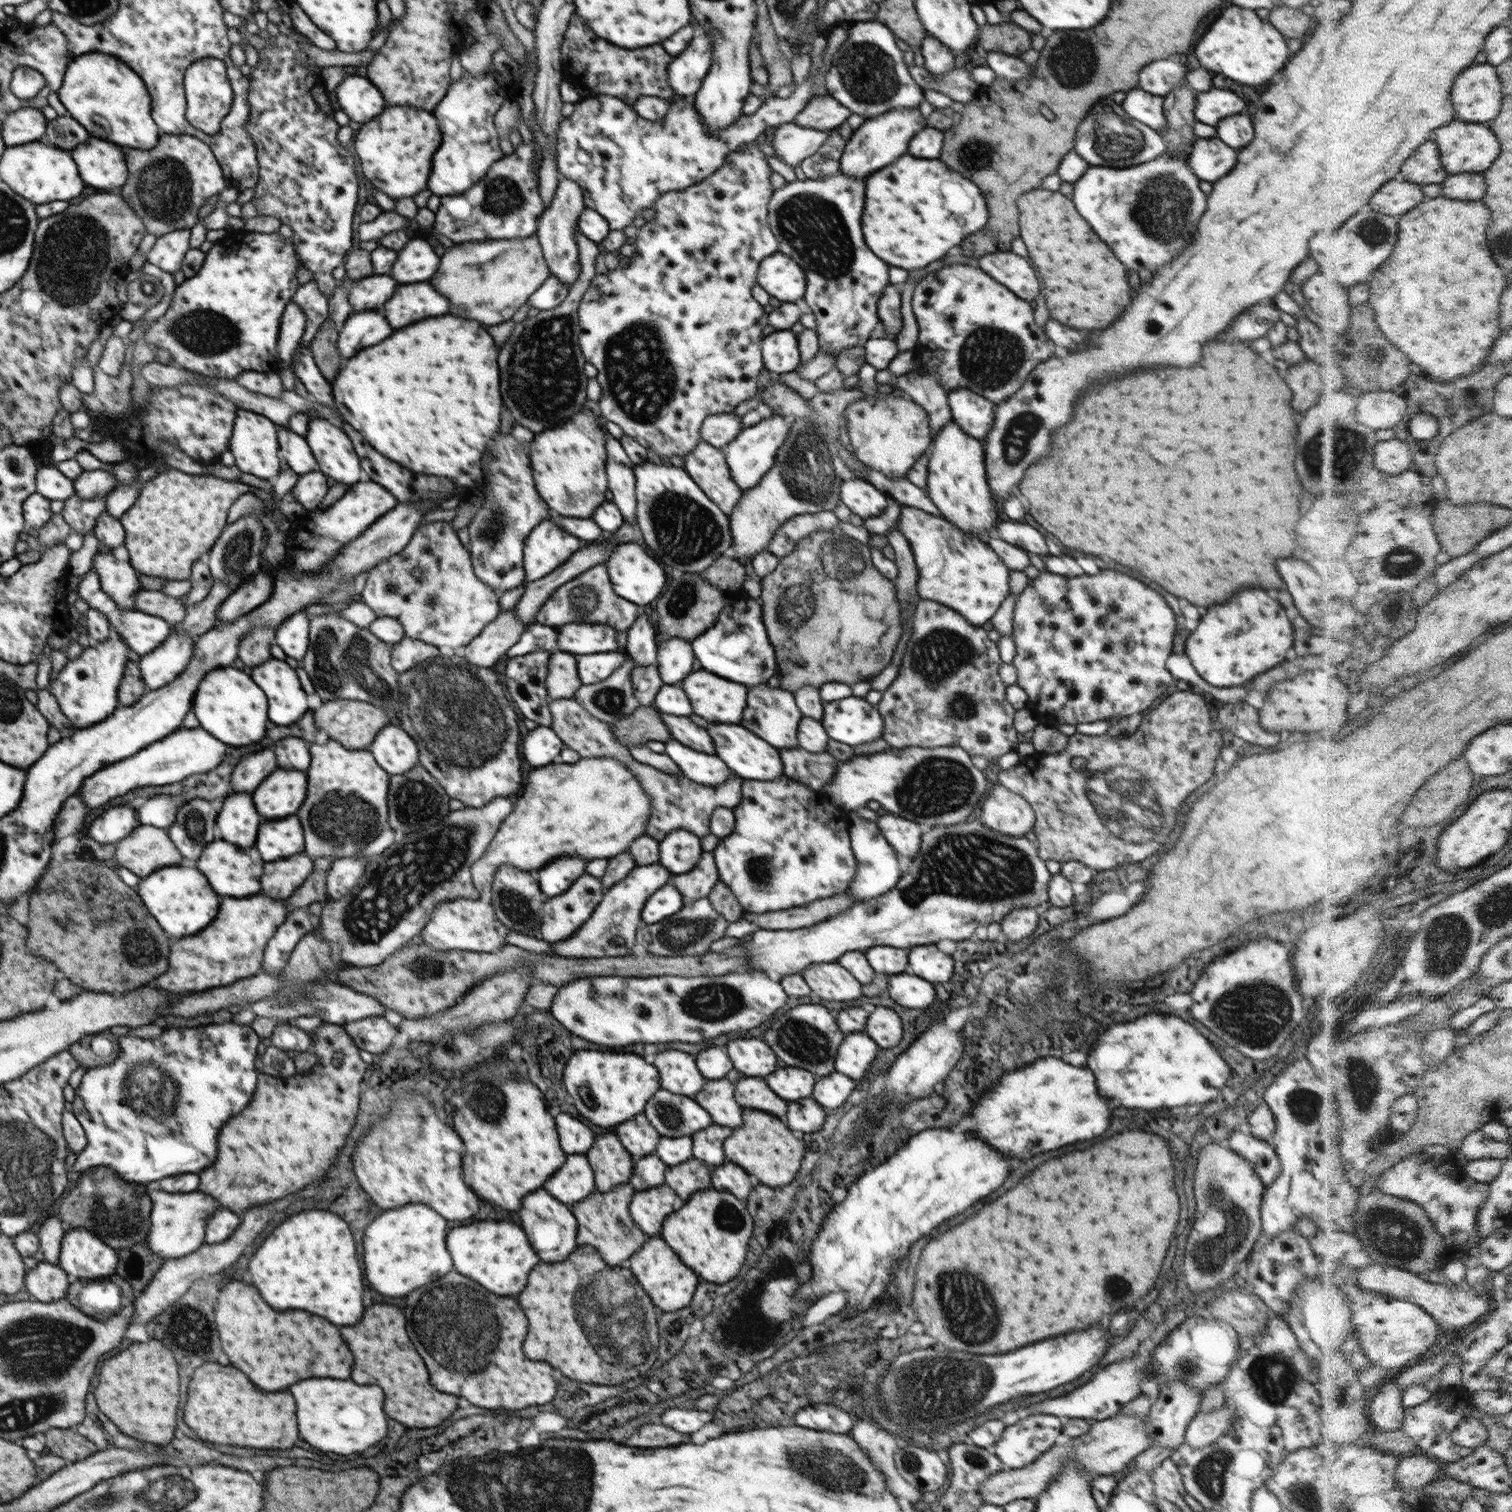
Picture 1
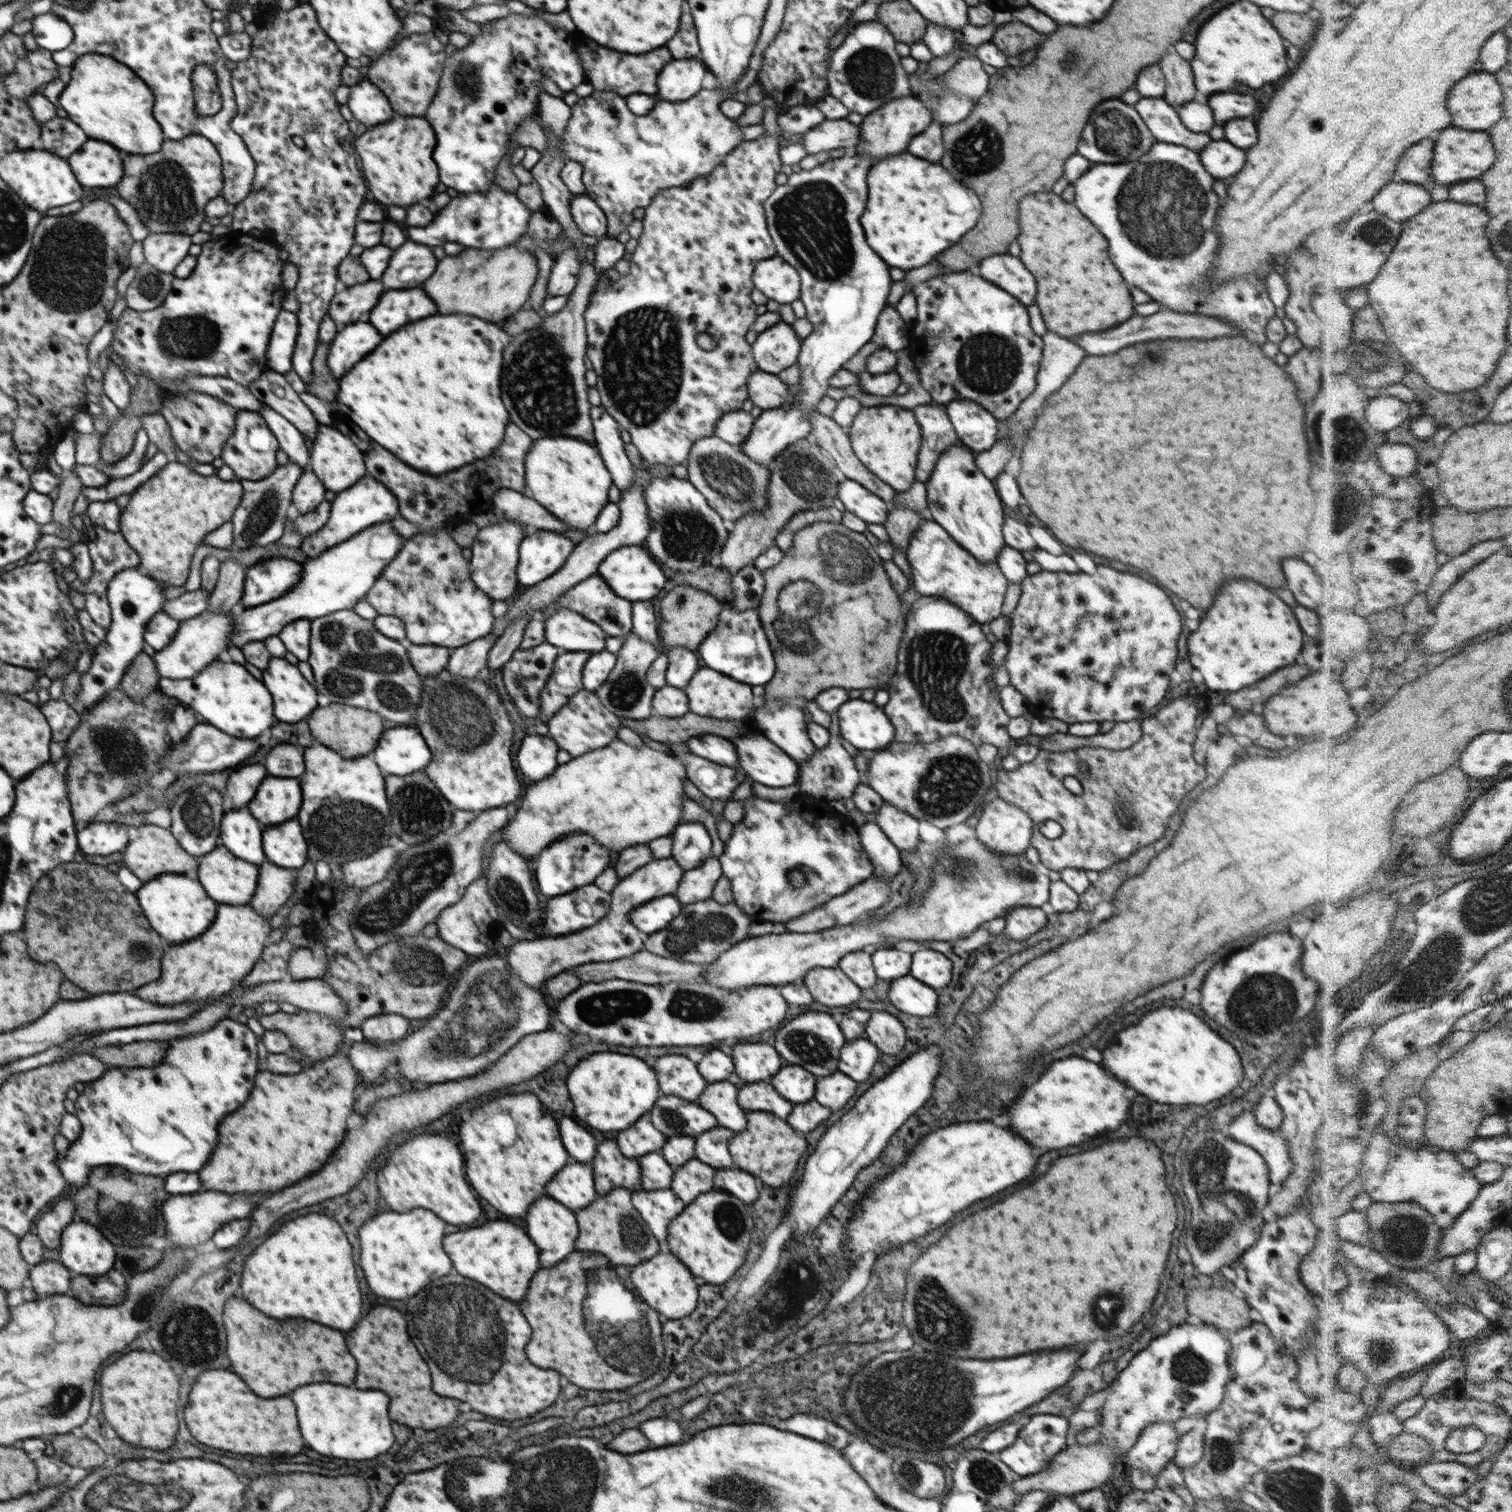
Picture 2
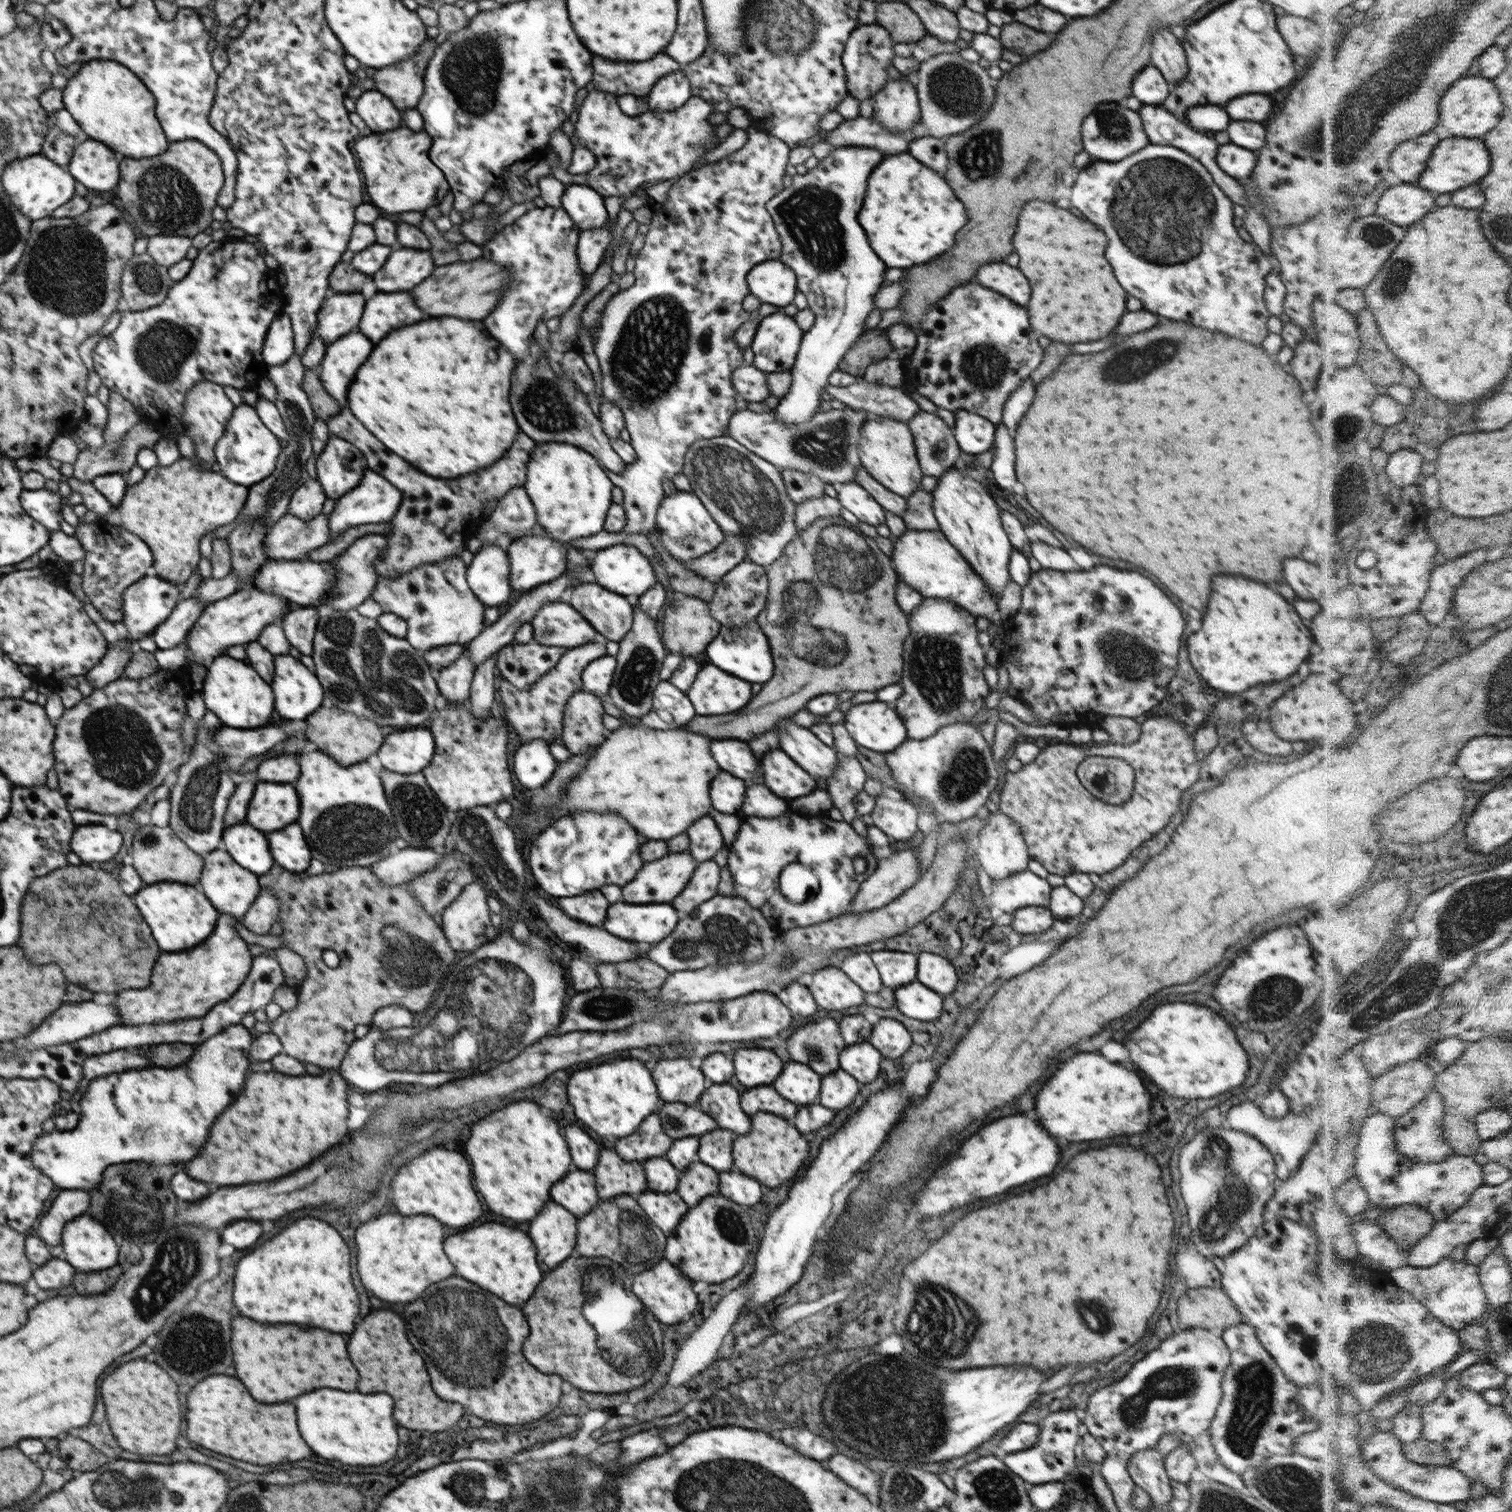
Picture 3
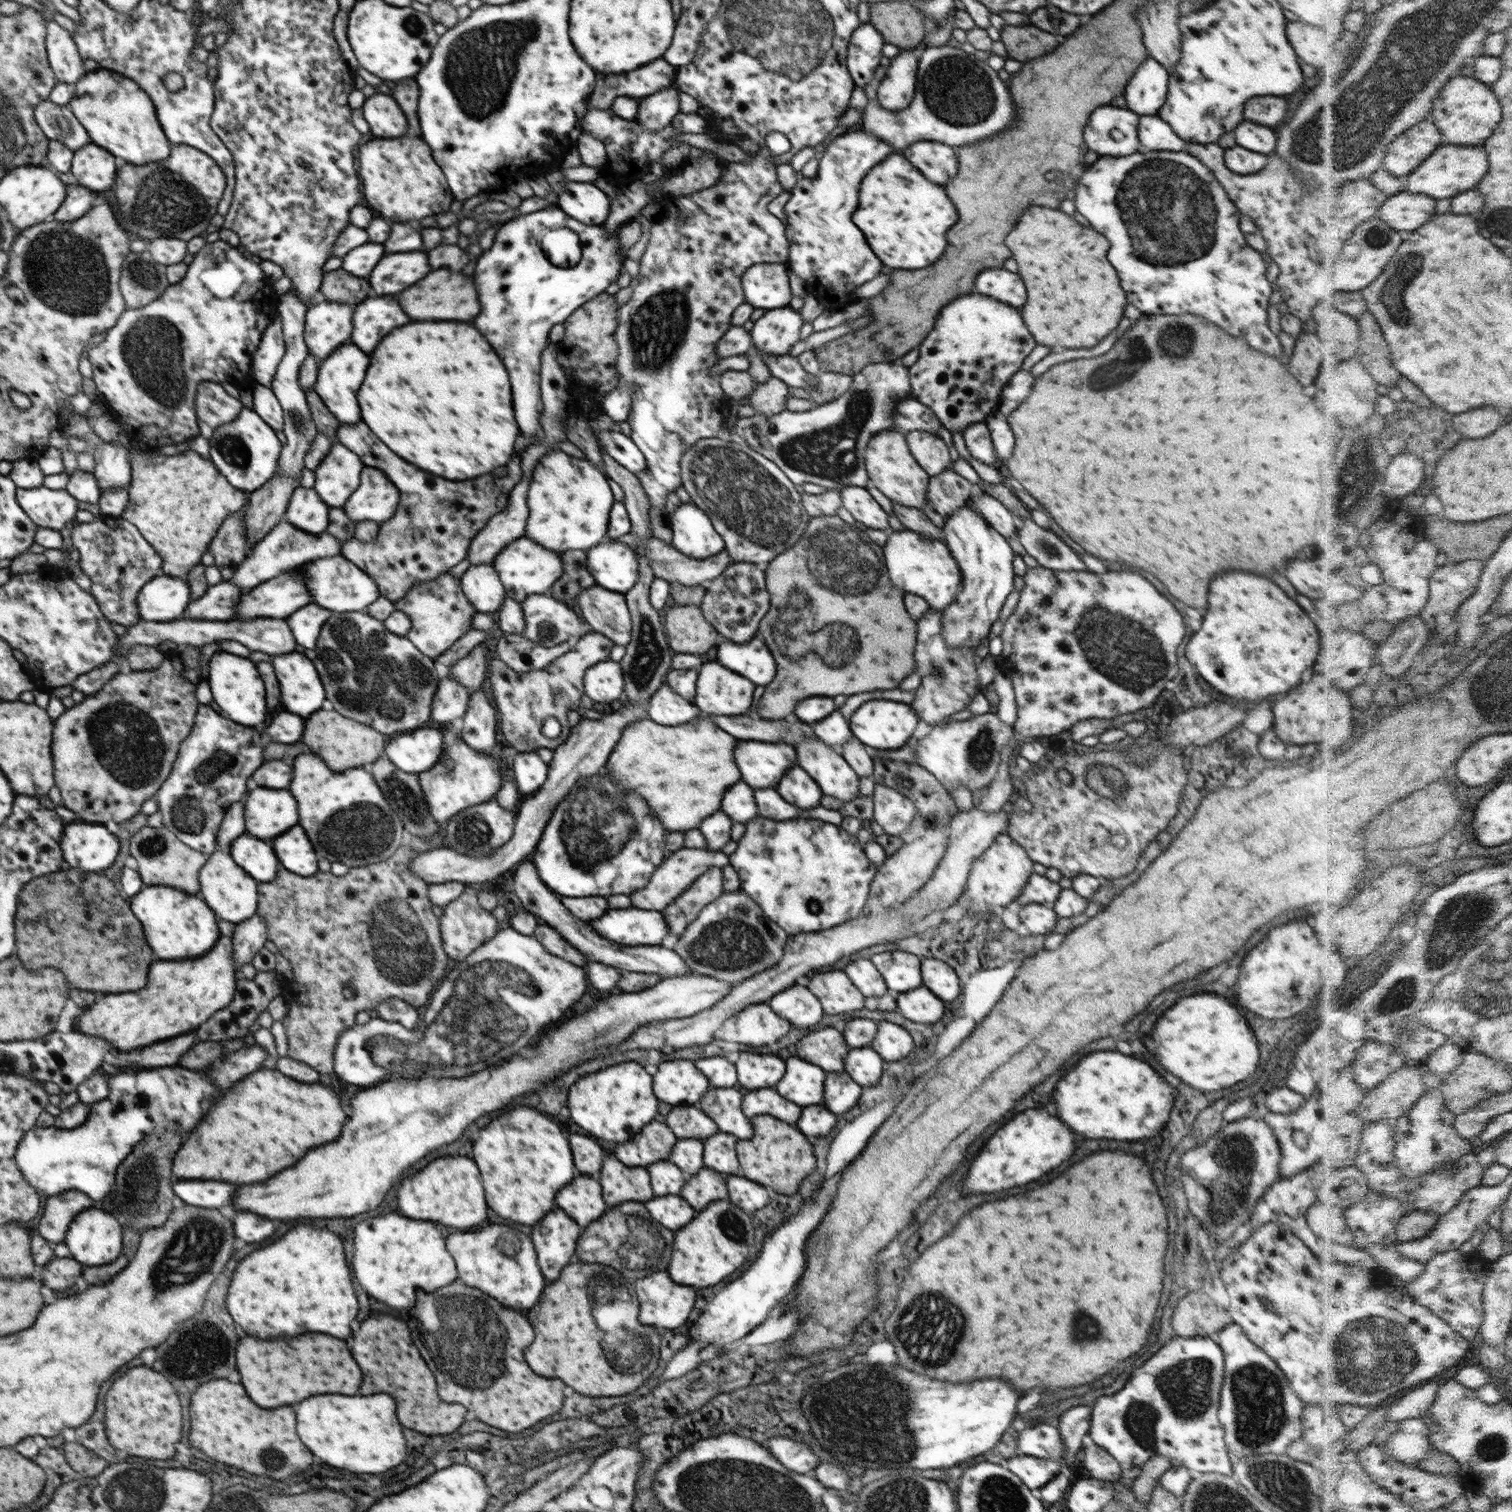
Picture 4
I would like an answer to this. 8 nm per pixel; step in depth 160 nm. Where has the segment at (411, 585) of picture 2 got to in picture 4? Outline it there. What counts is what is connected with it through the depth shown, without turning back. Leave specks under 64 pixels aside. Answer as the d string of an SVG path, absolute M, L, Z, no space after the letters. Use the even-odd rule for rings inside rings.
M445 572L436 580L425 580L415 584L400 600L393 601L395 610L402 611L411 620L411 629L406 638L428 658L436 658L446 652L466 631L472 629L471 619L476 614L474 607L467 601L458 579Z

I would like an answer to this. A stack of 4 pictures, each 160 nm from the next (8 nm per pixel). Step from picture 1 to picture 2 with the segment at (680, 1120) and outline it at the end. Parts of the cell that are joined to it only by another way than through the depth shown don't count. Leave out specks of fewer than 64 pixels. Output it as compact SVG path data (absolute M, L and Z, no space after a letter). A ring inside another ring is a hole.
M660 1096L650 1116L666 1136L698 1136L716 1126L716 1118L705 1108L674 1096Z

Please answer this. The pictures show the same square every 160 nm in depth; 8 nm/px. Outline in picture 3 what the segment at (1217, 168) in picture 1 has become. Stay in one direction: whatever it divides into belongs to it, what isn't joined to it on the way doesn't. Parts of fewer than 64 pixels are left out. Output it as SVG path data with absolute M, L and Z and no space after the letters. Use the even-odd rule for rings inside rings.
M1224 144L1218 148L1218 166L1228 176L1235 179L1246 180L1254 170L1257 163L1257 154L1237 144Z

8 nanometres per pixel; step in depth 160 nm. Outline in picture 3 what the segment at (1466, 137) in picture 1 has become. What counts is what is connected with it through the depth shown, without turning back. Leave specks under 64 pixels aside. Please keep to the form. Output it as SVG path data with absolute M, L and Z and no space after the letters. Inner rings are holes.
M1451 135L1438 145L1434 151L1434 158L1430 160L1429 168L1430 170L1422 174L1422 182L1418 184L1435 194L1448 194L1448 192L1456 192L1460 188L1472 186L1478 180L1486 178L1492 172L1492 154L1486 142L1480 138L1460 138L1460 136Z

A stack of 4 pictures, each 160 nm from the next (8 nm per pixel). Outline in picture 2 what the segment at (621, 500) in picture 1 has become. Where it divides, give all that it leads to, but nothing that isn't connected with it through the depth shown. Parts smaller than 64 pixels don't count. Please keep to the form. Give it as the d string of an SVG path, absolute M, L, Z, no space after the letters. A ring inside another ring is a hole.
M591 406L590 418L598 453L610 471L613 484L623 493L634 480L636 471L626 457L625 443L620 437L621 427L602 406Z

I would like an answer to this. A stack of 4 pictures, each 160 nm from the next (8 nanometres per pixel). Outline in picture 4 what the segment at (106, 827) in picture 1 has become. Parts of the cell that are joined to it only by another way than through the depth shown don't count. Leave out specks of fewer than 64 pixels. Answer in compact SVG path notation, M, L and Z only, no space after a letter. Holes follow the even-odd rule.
M70 824L64 826L61 840L64 859L71 867L85 872L98 872L104 868L115 868L119 853L119 840L104 824Z

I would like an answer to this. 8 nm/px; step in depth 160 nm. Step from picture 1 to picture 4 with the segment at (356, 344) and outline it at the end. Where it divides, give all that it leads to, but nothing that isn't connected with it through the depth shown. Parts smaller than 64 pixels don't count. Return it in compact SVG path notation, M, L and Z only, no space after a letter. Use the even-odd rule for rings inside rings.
M349 341L340 345L319 366L314 391L322 398L328 411L337 418L339 425L352 425L360 420L360 406L356 400L356 392L364 380L364 372L368 368L368 364L370 364L370 358L366 354L362 354L359 346Z

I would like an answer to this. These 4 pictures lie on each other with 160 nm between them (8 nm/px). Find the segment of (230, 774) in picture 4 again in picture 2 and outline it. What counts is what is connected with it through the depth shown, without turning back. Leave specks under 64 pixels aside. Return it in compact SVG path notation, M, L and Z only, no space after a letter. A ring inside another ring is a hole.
M202 783L180 794L169 809L171 812L170 832L177 838L178 844L192 856L202 856L214 850L220 844L221 820L224 816L224 800L219 790L208 783Z

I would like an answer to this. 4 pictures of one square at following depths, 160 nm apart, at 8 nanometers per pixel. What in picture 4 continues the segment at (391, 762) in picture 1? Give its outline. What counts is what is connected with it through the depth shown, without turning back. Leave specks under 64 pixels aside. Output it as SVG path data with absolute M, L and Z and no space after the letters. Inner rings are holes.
M422 728L394 735L385 746L390 762L407 773L420 774L430 770L442 756L445 738L442 729Z

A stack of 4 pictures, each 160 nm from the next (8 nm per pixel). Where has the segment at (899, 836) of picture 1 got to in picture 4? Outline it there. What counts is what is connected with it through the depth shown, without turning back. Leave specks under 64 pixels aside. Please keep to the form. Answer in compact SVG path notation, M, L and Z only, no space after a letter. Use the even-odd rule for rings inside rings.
M883 784L875 785L873 803L873 820L884 829L886 837L905 832L918 812L913 800Z

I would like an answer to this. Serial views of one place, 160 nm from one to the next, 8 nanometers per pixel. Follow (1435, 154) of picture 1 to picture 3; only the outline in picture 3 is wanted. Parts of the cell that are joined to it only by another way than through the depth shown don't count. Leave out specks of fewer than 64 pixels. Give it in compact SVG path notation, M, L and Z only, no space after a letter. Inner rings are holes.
M1436 130L1403 142L1393 152L1391 158L1393 172L1404 183L1418 184L1426 168L1429 168L1430 158L1434 156L1434 151L1440 144L1440 136Z

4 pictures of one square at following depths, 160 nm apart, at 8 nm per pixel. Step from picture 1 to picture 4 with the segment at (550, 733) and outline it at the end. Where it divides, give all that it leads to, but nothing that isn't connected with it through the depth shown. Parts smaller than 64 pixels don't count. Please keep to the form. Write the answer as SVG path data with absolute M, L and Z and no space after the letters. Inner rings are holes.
M536 751L520 752L514 758L512 772L517 790L528 797L536 793L546 782L548 764L544 763Z

